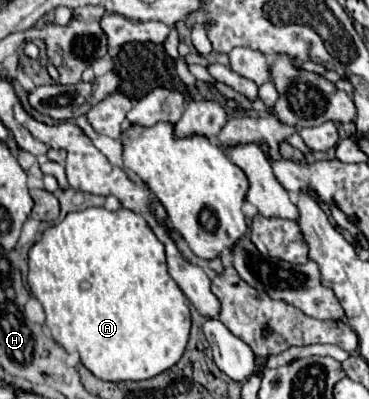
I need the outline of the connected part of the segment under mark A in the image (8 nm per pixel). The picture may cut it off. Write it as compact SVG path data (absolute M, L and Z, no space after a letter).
M88 208L82 212L72 212L68 214L62 222L46 228L42 232L42 238L30 248L28 254L28 264L30 264L30 272L28 272L28 286L32 290L32 294L40 300L44 312L46 312L46 328L50 330L52 338L64 346L64 350L76 350L80 354L82 364L100 380L106 382L122 382L122 380L148 380L154 378L156 374L162 374L164 370L172 368L186 349L190 334L190 302L183 294L182 290L176 286L176 282L172 280L172 276L168 274L166 268L166 256L164 256L164 246L162 242L154 236L154 232L150 230L148 222L144 220L144 216L132 212L132 210L118 210L118 212L108 212L106 208Z

